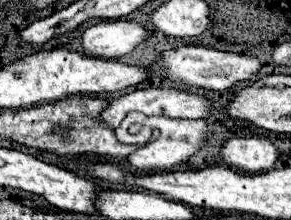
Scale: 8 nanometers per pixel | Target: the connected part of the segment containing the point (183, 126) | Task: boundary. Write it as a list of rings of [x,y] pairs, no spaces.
[[[160,117],[156,125],[160,127],[160,137],[128,155],[128,163],[134,169],[154,171],[170,169],[178,163],[184,163],[198,151],[200,143],[208,135],[206,123],[202,119],[192,121]]]

